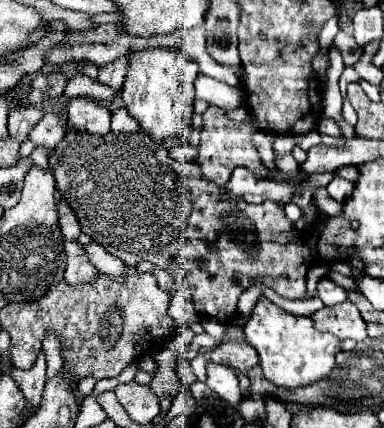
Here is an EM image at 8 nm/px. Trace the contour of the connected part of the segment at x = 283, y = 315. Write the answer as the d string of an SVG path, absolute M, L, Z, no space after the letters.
M260 298L252 310L250 320L244 326L246 342L256 348L264 378L280 388L300 388L324 380L334 370L336 354L342 350L340 340L334 334L318 332L308 316L292 316L266 298Z

